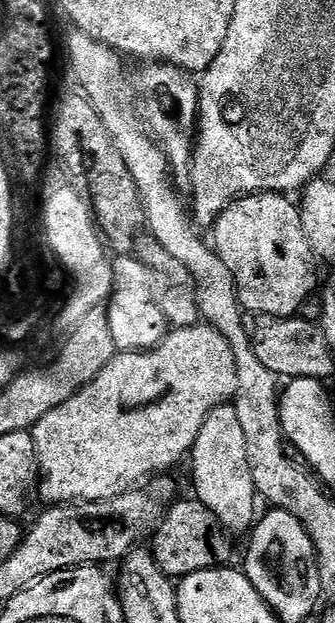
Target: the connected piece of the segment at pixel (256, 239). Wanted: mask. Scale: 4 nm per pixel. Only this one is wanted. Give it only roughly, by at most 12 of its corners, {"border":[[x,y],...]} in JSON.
{"border":[[246,194],[211,245],[250,315],[300,315],[319,259],[298,203]]}

